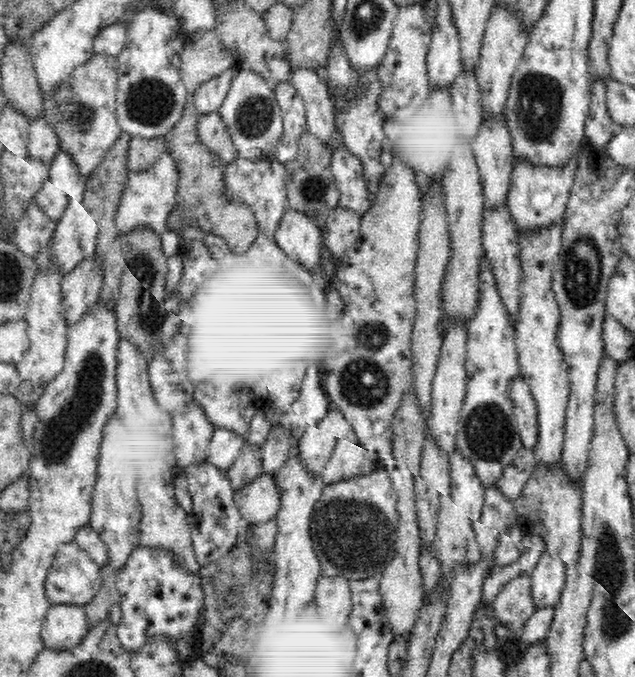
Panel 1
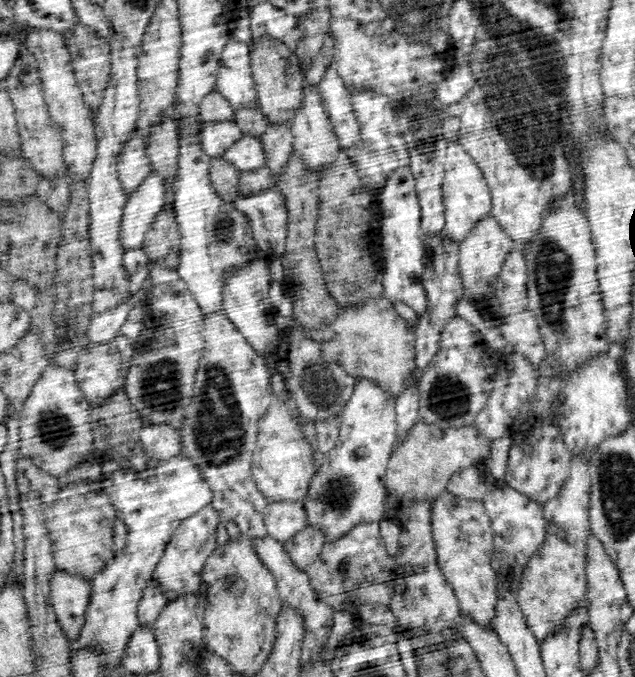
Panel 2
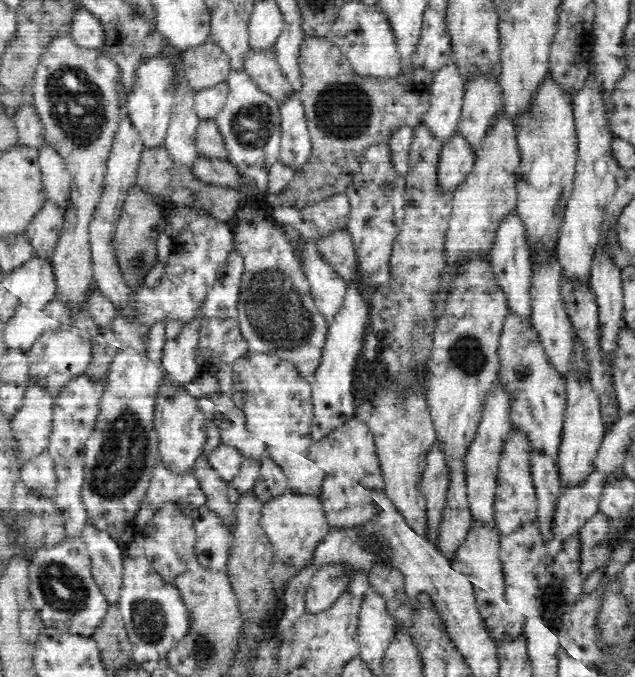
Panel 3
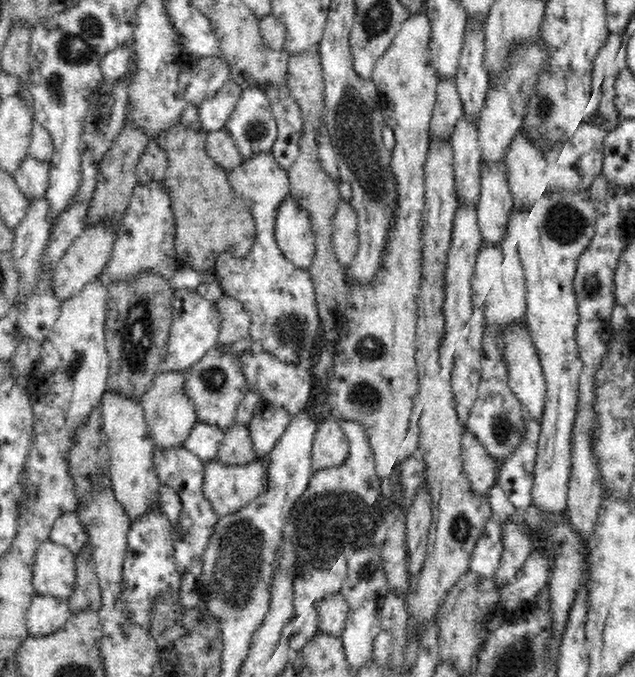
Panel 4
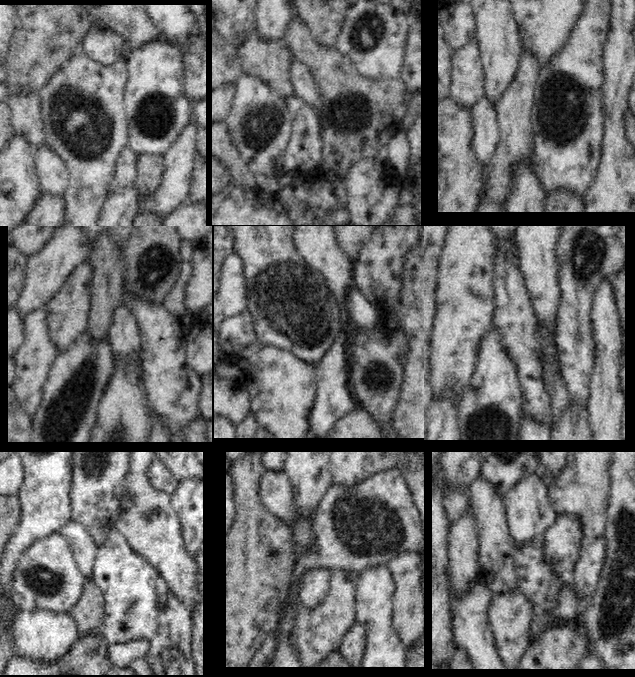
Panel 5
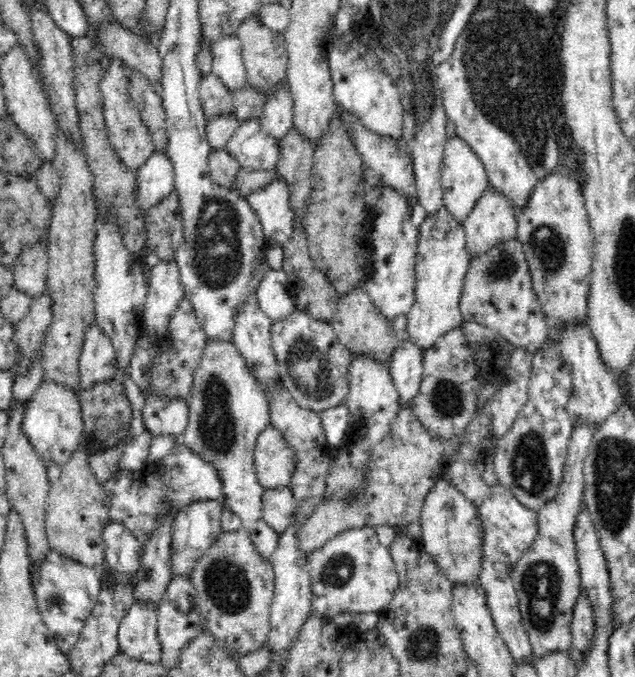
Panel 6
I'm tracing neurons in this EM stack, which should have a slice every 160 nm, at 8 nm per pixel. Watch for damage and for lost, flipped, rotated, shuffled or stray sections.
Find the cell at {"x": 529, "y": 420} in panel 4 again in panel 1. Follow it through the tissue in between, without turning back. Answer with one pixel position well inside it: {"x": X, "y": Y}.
{"x": 515, "y": 474}

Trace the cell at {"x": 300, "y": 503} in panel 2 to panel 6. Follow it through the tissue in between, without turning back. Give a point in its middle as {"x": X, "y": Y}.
{"x": 280, "y": 506}

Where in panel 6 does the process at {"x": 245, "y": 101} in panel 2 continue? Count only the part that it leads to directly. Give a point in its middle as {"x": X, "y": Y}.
{"x": 228, "y": 59}

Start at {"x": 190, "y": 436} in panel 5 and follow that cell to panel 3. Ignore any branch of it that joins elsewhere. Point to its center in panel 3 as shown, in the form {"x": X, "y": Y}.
{"x": 222, "y": 498}

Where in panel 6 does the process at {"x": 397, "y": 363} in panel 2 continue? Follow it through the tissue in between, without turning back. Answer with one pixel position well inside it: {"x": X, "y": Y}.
{"x": 357, "y": 324}

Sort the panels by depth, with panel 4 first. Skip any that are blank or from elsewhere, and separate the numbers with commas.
4, 1, 5, 3, 6, 2

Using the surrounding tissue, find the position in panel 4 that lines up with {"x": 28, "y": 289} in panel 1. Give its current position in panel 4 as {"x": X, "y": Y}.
{"x": 12, "y": 291}

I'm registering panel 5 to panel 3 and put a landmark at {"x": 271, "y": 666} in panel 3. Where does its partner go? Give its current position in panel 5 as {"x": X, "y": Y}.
{"x": 275, "y": 649}

